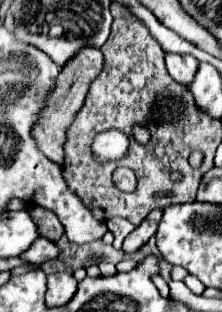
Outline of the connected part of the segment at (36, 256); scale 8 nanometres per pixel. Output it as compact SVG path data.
M39 237L31 245L31 249L21 255L21 259L23 261L29 261L29 263L35 263L35 265L41 265L41 263L45 263L49 259L57 259L59 253L61 253L61 249L57 247L57 243L45 239L45 237Z

